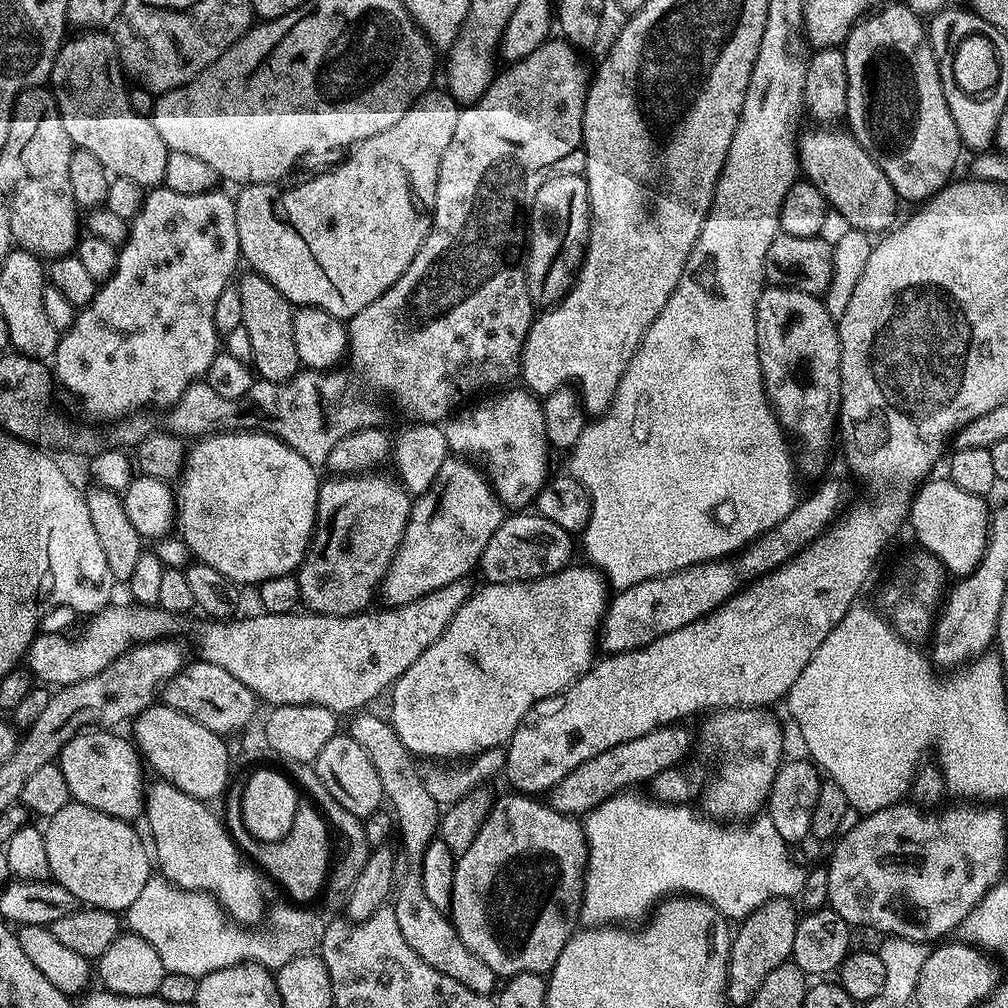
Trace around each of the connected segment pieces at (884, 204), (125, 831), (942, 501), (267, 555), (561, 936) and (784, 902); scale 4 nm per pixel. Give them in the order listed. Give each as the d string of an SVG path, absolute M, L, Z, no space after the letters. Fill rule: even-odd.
M820 134L810 137L809 140L801 139L798 151L803 175L813 184L817 184L820 193L828 201L831 211L835 215L837 212L849 224L847 226L849 229L869 234L884 234L897 223L896 204L898 205L898 197L896 191L890 186L886 174L882 174L880 167L864 153L862 146L857 140L853 140L851 135Z
M70 802L62 810L58 810L58 814L47 817L45 824L48 825L43 825L42 831L46 859L49 860L52 871L51 879L66 886L66 890L70 890L70 894L74 894L74 898L78 898L81 905L120 914L128 909L134 898L138 898L142 886L153 873L154 864L150 859L149 849L148 852L144 849L139 834L132 829L135 827L129 821L119 820L110 814L102 814L102 810L94 810L85 804Z
M947 478L929 479L916 489L912 498L910 528L916 531L916 540L921 549L939 558L953 577L963 578L979 567L988 549L990 515L985 497L966 494L958 490Z
M230 430L197 444L190 452L188 481L178 488L178 532L180 528L179 535L191 555L237 586L259 586L263 580L293 575L316 531L316 503L322 483L321 477L316 477L318 468L267 432Z
M511 795L497 799L470 850L459 853L454 889L454 923L458 938L466 942L466 950L478 954L500 978L527 972L551 973L558 962L558 954L562 954L580 920L584 873L588 871L588 838L577 817L553 812L548 806L539 808L531 795Z
M776 896L739 921L740 929L735 929L732 949L728 955L726 1000L729 1005L747 1005L758 986L762 986L766 974L770 974L770 970L778 970L778 966L789 963L794 950L794 934L798 923L795 907L797 908L797 905L791 899Z

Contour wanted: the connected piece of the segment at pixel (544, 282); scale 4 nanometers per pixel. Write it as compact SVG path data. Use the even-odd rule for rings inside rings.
M562 174L542 182L530 209L532 236L526 240L528 292L533 305L548 310L559 305L576 283L593 227L588 181L583 175Z

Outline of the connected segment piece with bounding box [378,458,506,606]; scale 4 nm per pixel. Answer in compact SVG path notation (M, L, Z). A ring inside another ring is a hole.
M449 458L442 462L442 470L438 470L438 478L424 493L412 500L412 509L404 526L400 544L392 555L392 561L385 570L384 579L380 581L378 592L384 595L384 604L395 606L409 604L430 590L438 590L442 586L450 586L450 582L465 579L471 568L479 565L482 554L486 550L486 542L498 530L505 520L506 514L499 500L496 499L491 485L484 474L473 464L460 458Z

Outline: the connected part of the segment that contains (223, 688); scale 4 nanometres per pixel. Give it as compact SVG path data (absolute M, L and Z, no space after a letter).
M197 659L195 663L185 663L179 672L163 682L162 702L194 718L194 722L202 722L210 730L221 734L229 734L235 728L242 727L255 714L258 697L246 686L242 686L242 682L234 678L234 674L222 670L222 666L214 666L201 659Z

